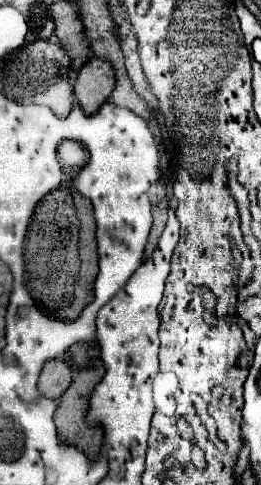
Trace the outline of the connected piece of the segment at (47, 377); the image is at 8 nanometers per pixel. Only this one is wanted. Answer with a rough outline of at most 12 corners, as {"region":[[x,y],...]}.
{"region":[[48,361],[38,391],[58,401],[70,387],[72,371],[64,361]]}

